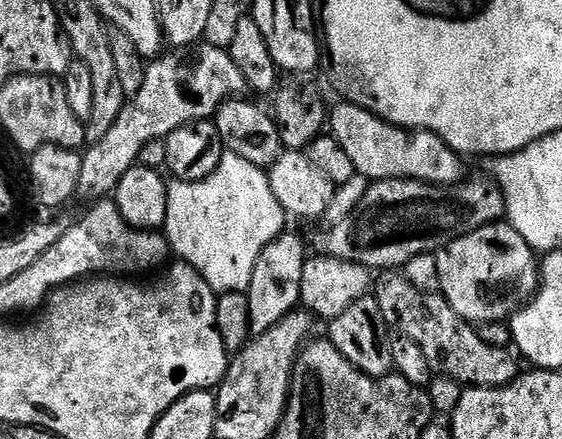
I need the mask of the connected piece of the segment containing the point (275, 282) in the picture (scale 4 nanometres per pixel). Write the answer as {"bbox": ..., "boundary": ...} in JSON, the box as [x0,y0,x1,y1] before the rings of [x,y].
{"bbox":[246,231,308,335],"boundary":[[[284,231],[256,259],[256,267],[252,271],[252,283],[246,293],[250,308],[250,332],[257,335],[276,327],[280,319],[299,308],[301,297],[300,275],[304,273],[304,263],[308,256],[308,249],[302,246],[302,241],[291,231]]]}

